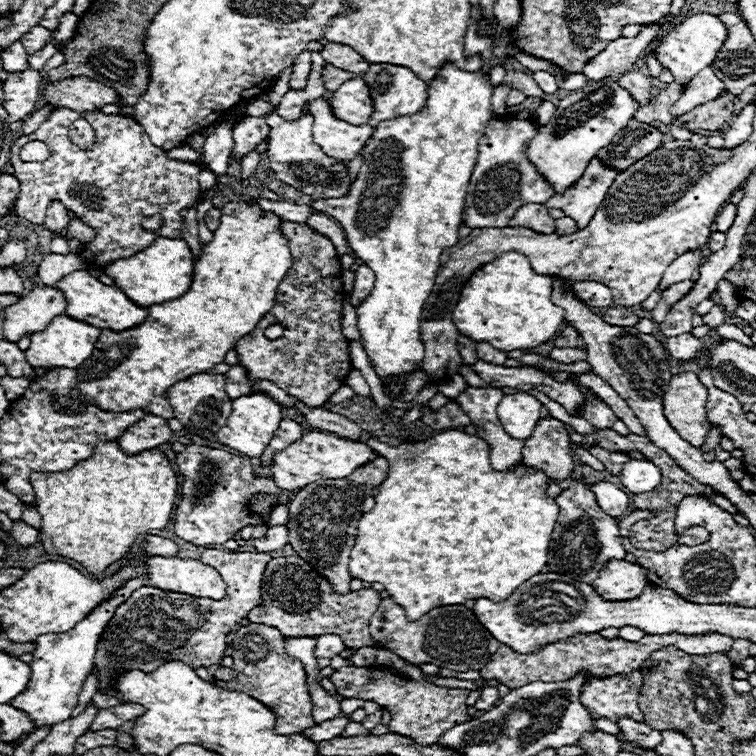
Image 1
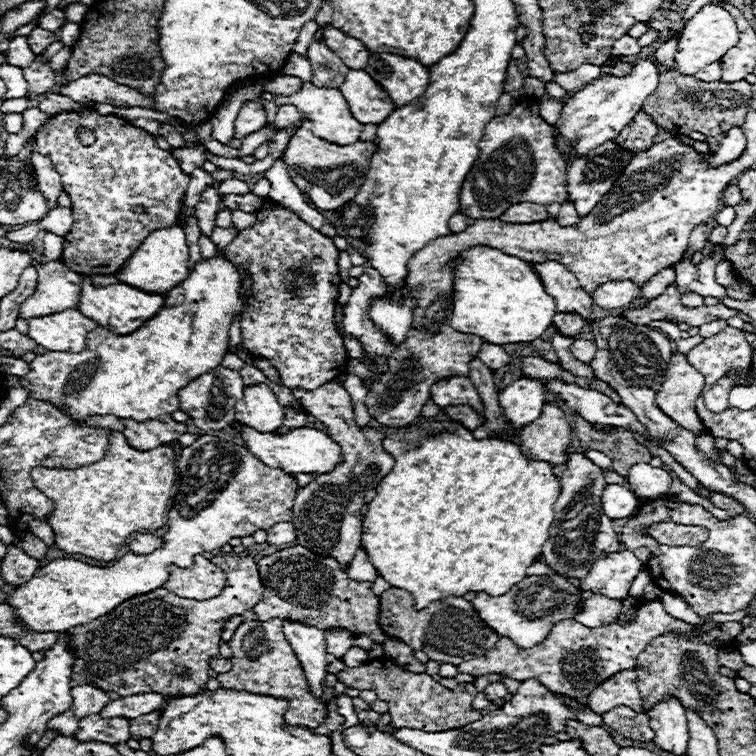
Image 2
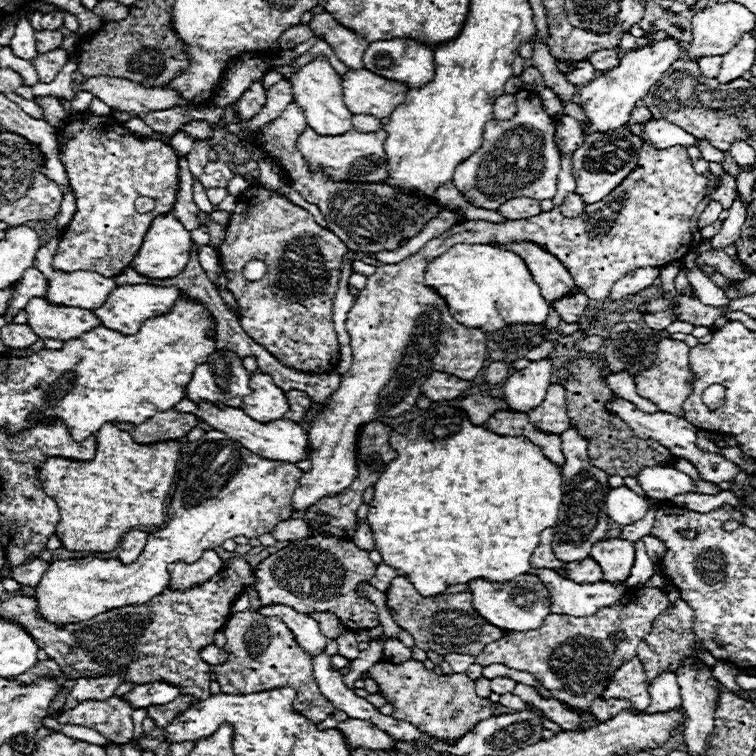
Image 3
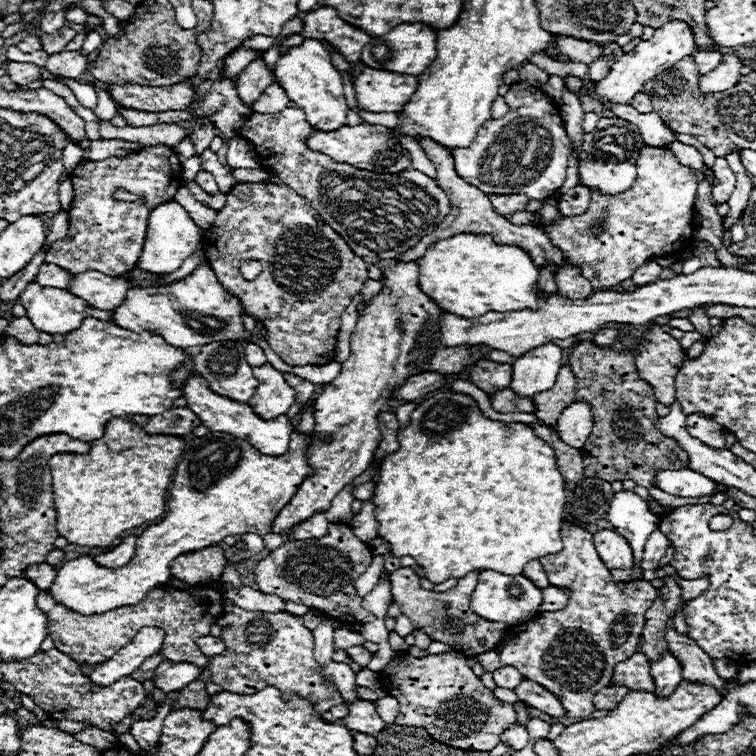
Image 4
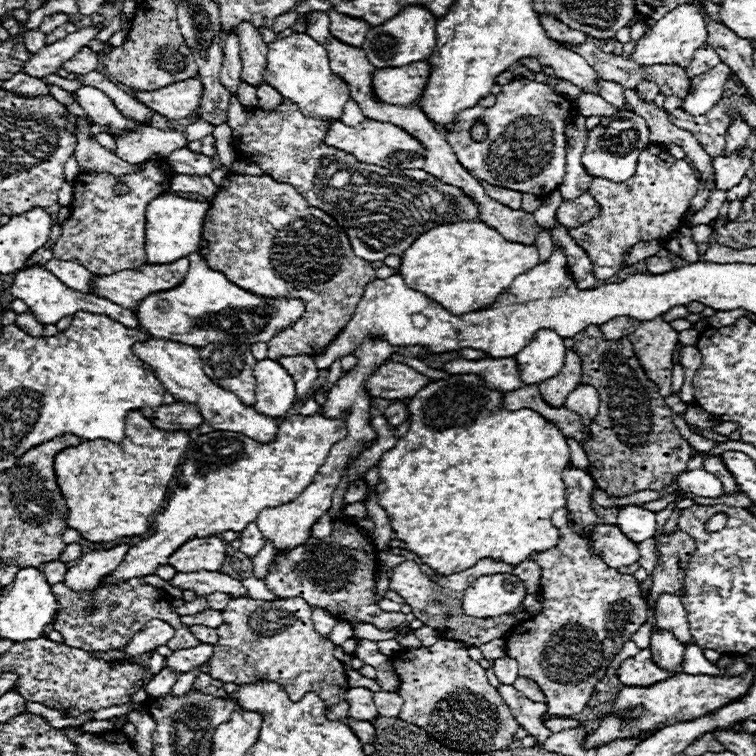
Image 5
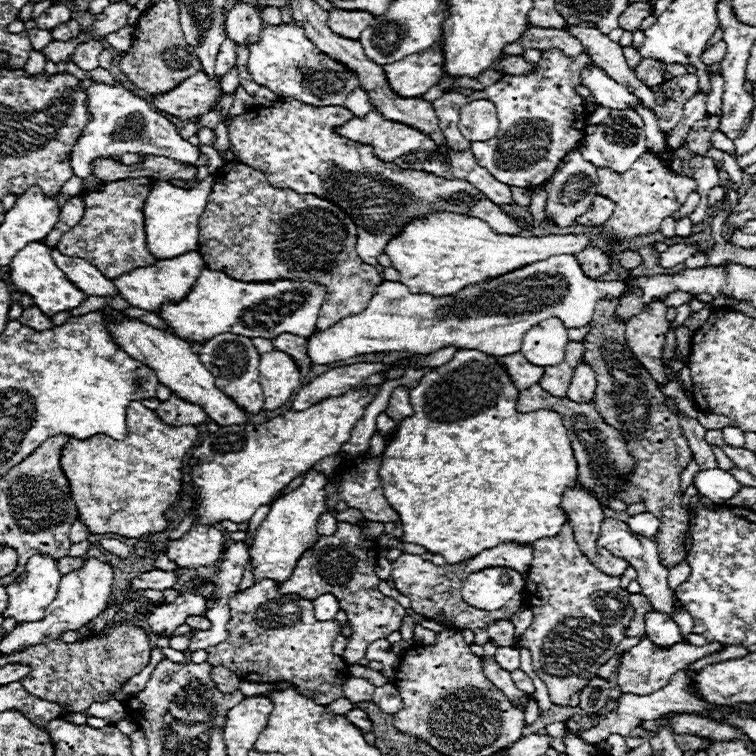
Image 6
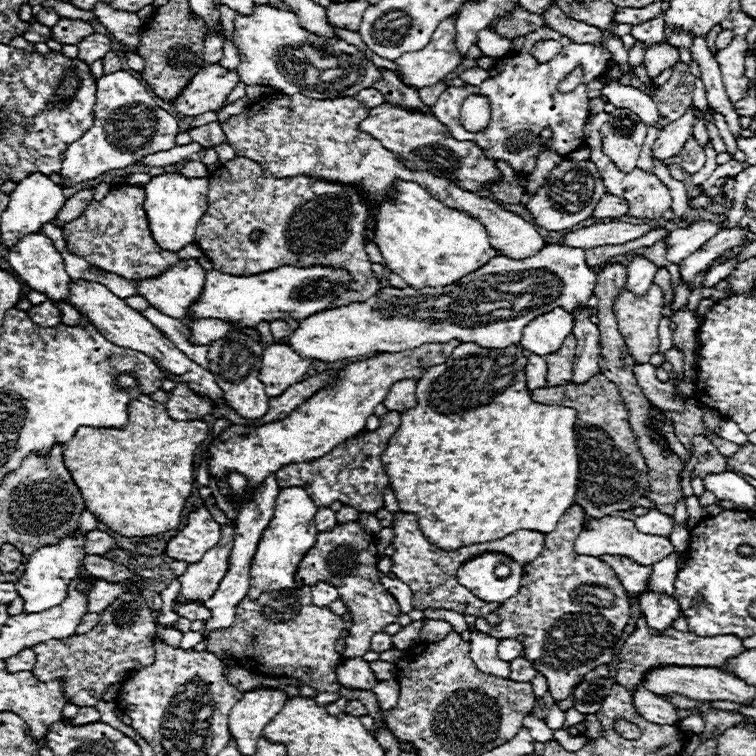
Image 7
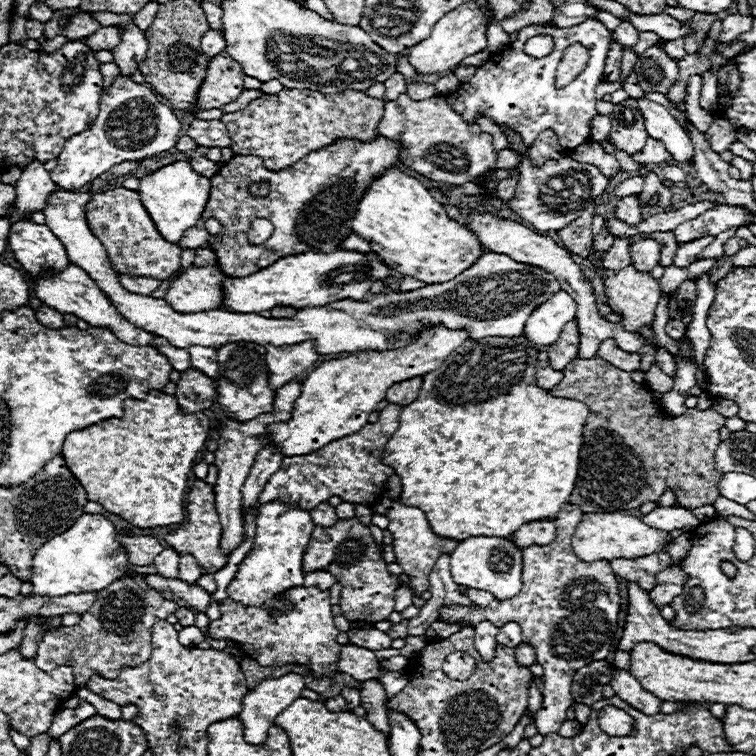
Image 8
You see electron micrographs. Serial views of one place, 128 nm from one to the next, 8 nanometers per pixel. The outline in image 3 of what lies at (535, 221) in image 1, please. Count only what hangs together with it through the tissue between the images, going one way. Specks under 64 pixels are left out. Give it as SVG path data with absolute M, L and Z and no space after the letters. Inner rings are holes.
M508 200L498 208L498 212L508 220L522 220L528 216L538 216L542 210L538 200Z

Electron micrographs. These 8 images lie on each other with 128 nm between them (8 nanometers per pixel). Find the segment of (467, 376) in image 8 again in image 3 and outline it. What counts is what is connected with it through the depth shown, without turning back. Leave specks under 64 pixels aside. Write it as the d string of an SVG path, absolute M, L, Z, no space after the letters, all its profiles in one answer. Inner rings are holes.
M434 402L428 410L424 410L420 416L416 416L410 424L400 424L390 435L389 444L398 452L398 456L396 460L390 462L391 466L388 464L386 466L388 468L384 468L380 480L376 482L374 500L368 504L370 512L364 520L372 530L372 538L376 544L374 548L382 554L382 560L388 566L400 570L402 576L406 576L410 580L410 584L416 586L416 590L428 598L440 596L448 586L468 584L470 580L476 580L476 578L484 578L488 582L510 582L520 574L528 574L530 556L532 556L534 548L540 544L540 532L544 528L550 528L556 524L556 516L558 516L558 510L562 504L562 474L560 474L558 466L552 464L536 444L528 442L524 436L498 436L498 434L486 432L482 426L472 426L468 416L460 408L450 408L450 406L444 406L438 402Z

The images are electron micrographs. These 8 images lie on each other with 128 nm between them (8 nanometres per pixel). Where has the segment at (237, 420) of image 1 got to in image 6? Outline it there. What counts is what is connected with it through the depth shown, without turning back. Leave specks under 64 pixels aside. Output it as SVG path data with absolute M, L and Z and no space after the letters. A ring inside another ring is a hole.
M266 352L260 356L260 386L264 390L264 410L278 410L302 386L300 370L288 354Z

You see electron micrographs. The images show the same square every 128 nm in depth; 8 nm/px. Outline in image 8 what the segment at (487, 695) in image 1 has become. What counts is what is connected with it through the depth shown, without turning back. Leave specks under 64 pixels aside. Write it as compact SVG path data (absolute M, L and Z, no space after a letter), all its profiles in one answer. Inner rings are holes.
M504 624L496 636L496 642L506 648L516 648L522 644L522 630L518 624Z

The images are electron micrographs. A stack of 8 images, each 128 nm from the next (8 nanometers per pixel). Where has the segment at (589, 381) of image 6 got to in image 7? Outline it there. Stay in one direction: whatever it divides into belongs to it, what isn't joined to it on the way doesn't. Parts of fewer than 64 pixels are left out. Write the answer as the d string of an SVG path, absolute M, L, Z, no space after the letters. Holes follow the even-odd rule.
M586 308L584 312L576 312L576 326L574 326L574 336L578 340L576 354L574 354L574 374L572 374L572 384L584 384L598 372L598 360L600 360L600 336L596 324L588 320L592 314L592 308Z

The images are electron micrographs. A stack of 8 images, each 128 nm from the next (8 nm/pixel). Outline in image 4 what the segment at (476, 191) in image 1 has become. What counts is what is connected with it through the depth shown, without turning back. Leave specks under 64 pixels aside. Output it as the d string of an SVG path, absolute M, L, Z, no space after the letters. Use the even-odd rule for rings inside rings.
M512 84L504 100L510 106L510 112L500 120L488 120L480 126L476 140L468 148L460 148L454 152L454 168L460 178L468 184L482 190L486 196L502 196L502 194L526 194L534 200L546 200L562 186L566 180L566 162L570 156L570 138L564 132L564 124L558 108L538 90L526 88L522 84Z

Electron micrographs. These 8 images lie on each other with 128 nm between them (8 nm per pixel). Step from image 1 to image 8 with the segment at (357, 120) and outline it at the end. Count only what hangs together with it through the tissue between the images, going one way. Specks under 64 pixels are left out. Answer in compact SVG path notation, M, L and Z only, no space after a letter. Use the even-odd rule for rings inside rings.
M476 2L472 4L462 4L460 8L454 8L446 16L442 16L436 24L428 40L422 44L416 44L416 48L410 48L406 52L408 62L414 66L418 74L430 76L430 74L440 74L454 70L466 56L472 56L476 52L482 52L486 48L486 16L482 8L478 8Z

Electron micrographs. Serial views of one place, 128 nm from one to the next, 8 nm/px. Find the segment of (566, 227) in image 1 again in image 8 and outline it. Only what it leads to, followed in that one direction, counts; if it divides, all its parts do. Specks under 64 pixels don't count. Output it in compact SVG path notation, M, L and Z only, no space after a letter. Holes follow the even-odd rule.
M626 196L626 198L618 200L614 206L614 216L624 220L626 224L638 224L642 220L638 200L634 196Z

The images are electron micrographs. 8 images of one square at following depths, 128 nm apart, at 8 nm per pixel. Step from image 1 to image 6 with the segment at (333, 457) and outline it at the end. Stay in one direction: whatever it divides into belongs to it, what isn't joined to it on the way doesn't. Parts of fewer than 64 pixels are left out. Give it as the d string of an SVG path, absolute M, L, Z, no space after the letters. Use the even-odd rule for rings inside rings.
M104 308L104 312L114 316L114 326L110 326L110 330L116 336L116 342L134 360L148 364L148 368L152 368L156 372L160 384L170 388L176 396L180 396L184 400L192 400L192 404L200 404L204 408L204 412L210 416L210 420L216 422L218 426L234 426L234 424L248 422L246 412L228 394L224 394L220 388L214 386L214 376L204 368L204 364L192 352L188 342L180 340L178 336L174 336L168 330L158 330L158 328L152 328L152 326L136 322L136 320L124 320L118 310Z

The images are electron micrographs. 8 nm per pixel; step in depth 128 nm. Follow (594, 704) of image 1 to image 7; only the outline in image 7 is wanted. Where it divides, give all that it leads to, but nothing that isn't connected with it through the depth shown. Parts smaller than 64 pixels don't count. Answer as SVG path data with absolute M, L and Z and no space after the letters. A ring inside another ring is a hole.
M640 618L636 624L634 634L630 634L620 648L618 654L618 672L616 672L616 684L624 686L626 690L634 692L638 686L642 686L644 676L650 668L662 668L662 666L720 666L724 660L738 656L744 652L742 640L738 636L714 636L714 638L700 638L696 634L684 634L674 628L670 628L664 634L656 634L648 630L646 622Z

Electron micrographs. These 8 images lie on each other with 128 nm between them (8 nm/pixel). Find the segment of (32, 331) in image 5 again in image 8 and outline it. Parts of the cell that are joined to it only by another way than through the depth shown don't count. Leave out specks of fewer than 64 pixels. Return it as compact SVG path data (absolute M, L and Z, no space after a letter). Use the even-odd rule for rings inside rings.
M42 304L40 308L34 310L34 314L36 314L38 322L44 324L44 326L48 326L48 328L60 328L60 326L64 326L62 312L58 312L58 310L50 308L50 306L44 306L44 304Z

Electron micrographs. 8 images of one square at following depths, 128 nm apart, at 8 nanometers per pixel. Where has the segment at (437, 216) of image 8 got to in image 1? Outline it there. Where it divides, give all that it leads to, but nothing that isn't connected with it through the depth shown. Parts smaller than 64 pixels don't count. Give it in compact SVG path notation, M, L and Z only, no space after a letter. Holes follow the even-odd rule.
M506 252L470 276L452 312L452 320L472 340L484 340L502 352L536 348L554 338L566 322L564 310L552 302L552 278L536 274L518 252Z

